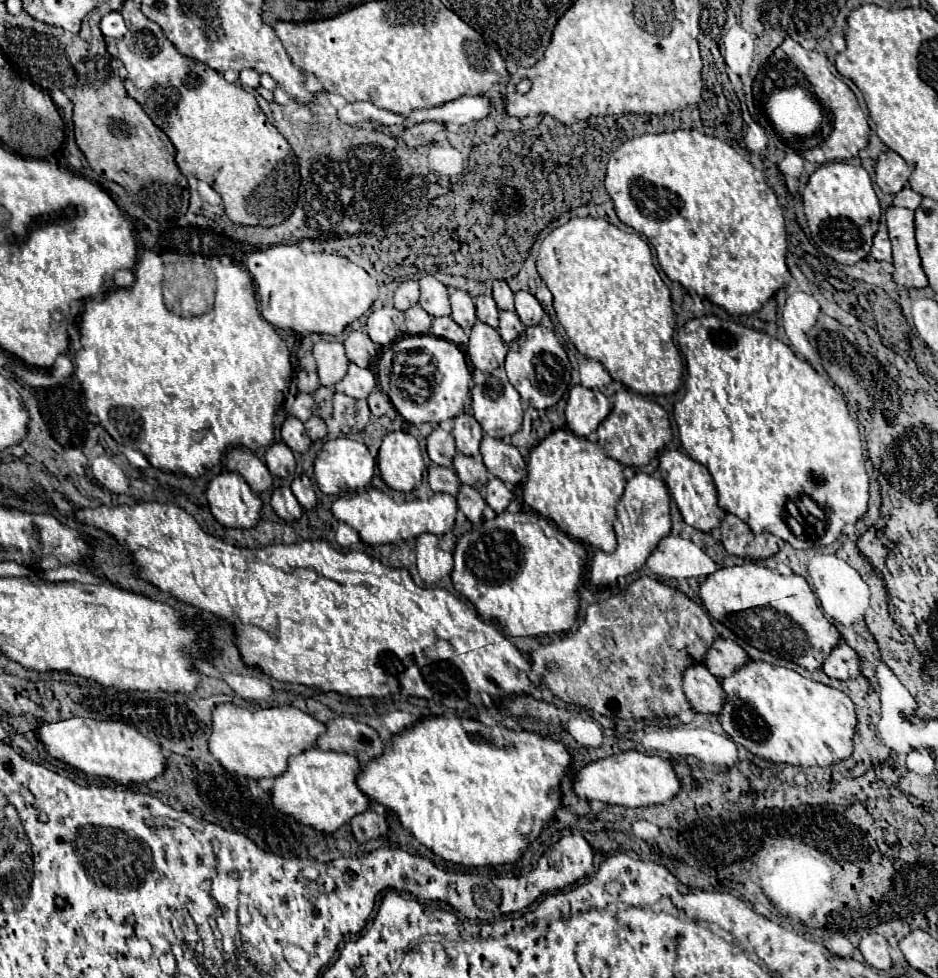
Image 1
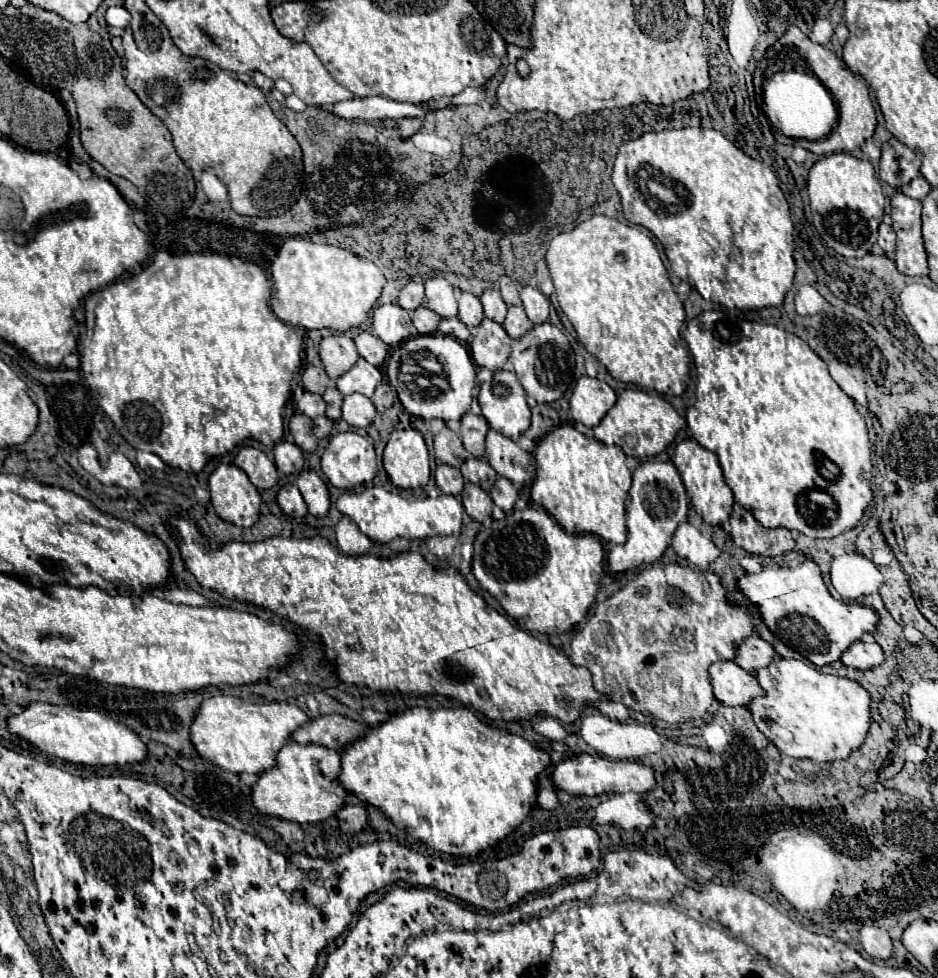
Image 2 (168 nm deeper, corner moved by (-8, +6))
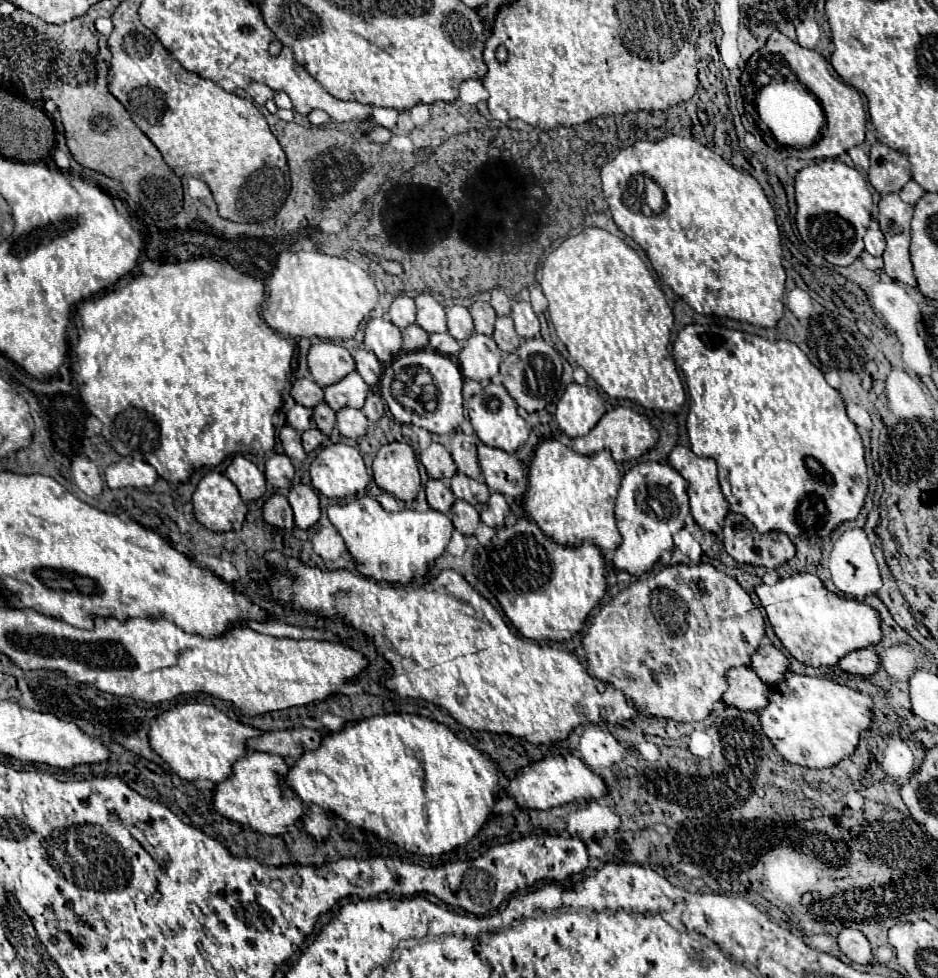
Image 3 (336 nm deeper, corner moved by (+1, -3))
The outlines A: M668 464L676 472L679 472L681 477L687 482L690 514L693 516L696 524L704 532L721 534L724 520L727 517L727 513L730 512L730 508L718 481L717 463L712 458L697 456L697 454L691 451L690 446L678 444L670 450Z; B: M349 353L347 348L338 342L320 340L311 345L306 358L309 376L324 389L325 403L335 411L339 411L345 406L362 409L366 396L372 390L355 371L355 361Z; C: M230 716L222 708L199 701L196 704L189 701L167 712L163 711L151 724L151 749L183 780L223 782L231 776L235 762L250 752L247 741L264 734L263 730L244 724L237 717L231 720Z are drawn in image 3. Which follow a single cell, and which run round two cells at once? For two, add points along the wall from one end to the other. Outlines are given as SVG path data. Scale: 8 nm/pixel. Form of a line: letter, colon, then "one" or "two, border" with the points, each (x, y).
A: one
B: two, border (354, 371), (350, 371), (337, 381), (323, 388)
C: one

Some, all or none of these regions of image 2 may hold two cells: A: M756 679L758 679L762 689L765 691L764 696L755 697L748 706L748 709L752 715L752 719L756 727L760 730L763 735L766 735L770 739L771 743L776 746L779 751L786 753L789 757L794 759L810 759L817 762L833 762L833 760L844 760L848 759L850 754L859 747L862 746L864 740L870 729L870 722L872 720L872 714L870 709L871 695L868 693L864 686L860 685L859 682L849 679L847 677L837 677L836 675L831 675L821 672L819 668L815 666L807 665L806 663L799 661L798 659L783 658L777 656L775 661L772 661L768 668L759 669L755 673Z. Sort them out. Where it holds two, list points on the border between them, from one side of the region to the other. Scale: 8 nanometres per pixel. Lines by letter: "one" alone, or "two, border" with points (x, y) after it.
A: one

